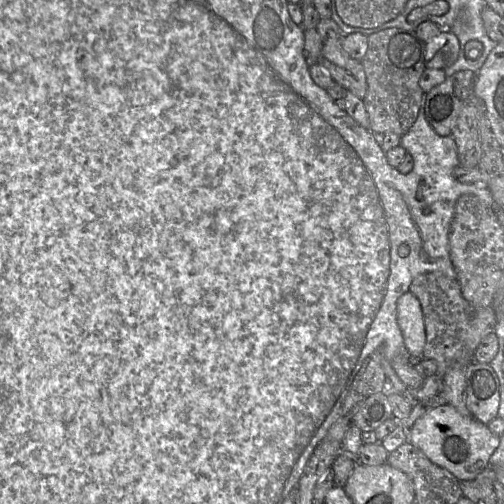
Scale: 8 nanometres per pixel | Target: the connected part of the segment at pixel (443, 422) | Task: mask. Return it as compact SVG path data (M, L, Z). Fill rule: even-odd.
M441 404L418 419L408 430L408 441L419 448L436 465L451 472L459 481L475 479L489 466L489 461L500 443L500 436L490 431L489 427L473 416L462 415L450 404Z

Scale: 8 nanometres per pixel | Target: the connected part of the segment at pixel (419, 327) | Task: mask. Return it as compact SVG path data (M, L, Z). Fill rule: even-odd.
M408 291L397 302L397 318L407 352L413 359L423 358L426 330L418 298Z

